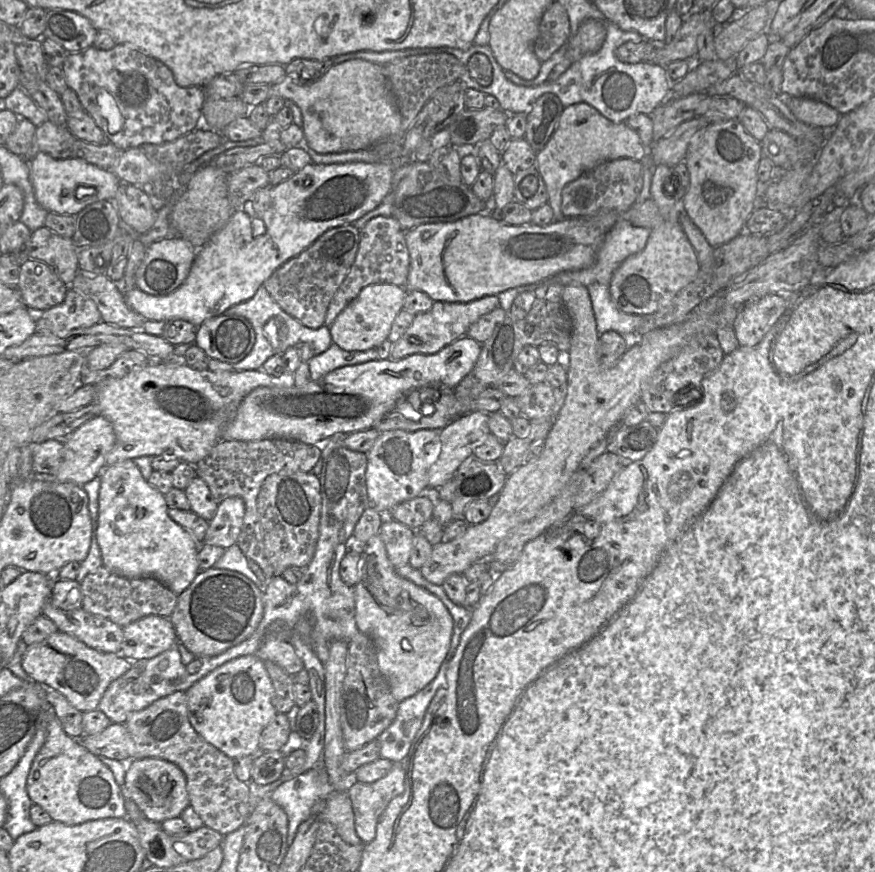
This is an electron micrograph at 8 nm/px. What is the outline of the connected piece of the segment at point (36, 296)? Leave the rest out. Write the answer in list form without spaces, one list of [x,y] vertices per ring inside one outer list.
[[[28,259],[20,266],[18,290],[29,311],[42,313],[60,303],[70,286],[47,263]]]

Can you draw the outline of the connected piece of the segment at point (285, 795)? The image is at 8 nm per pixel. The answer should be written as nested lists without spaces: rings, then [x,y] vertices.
[[[318,765],[282,783],[271,793],[271,799],[288,817],[288,847],[293,843],[299,825],[310,818],[313,805],[325,802],[332,791],[325,768]]]

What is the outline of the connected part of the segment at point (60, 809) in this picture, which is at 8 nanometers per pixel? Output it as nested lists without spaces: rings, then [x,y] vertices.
[[[58,718],[47,725],[46,740],[36,755],[27,778],[27,793],[33,802],[45,810],[53,821],[73,826],[105,818],[126,818],[124,786],[120,787],[112,771],[82,744],[65,733]]]

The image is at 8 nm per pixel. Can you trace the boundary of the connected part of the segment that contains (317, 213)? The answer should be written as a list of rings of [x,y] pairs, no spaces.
[[[397,158],[392,162],[376,163],[311,163],[277,185],[270,184],[256,190],[244,203],[242,210],[234,210],[224,227],[203,247],[197,248],[189,274],[176,290],[167,295],[151,295],[134,286],[124,294],[127,306],[147,321],[181,319],[197,327],[208,319],[224,314],[233,305],[251,299],[276,269],[298,256],[323,233],[351,224],[378,207],[391,190],[394,171],[408,161],[406,158]]]

